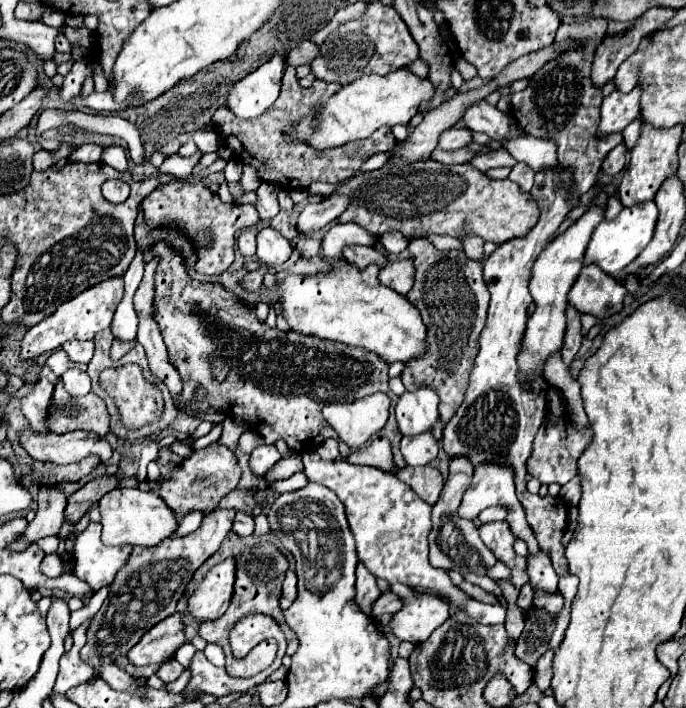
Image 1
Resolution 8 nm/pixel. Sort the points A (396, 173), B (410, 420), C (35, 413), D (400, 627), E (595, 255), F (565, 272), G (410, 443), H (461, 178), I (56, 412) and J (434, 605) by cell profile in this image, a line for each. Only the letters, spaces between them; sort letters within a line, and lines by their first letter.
A H
B
C
D J
E
F
G
I

